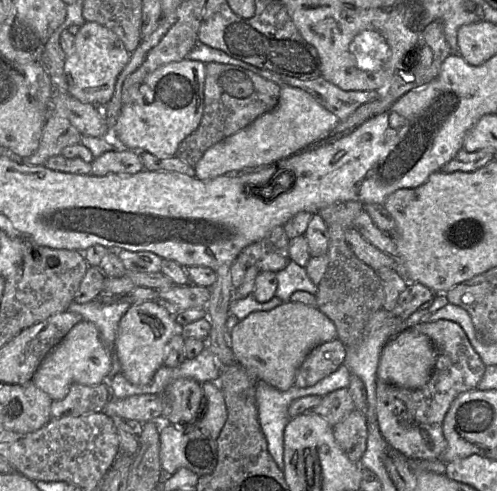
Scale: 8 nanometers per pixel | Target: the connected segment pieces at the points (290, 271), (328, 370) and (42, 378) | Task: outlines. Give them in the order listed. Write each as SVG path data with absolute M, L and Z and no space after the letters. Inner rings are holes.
M292 260L285 268L275 273L277 277L275 297L284 302L288 302L295 291L306 291L315 295L318 290L318 285L315 285L308 277L305 267L299 266Z
M337 338L314 347L300 365L294 386L306 388L315 385L335 372L346 356L344 344Z
M77 323L65 337L45 356L33 375L32 383L54 401L62 400L74 384L99 385L107 379L111 358L105 349L95 324Z

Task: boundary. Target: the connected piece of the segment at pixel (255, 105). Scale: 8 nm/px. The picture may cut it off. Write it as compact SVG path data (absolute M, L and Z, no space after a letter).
M215 62L205 64L202 118L197 129L179 144L174 157L194 168L211 146L272 111L278 104L280 91L281 86L243 68Z

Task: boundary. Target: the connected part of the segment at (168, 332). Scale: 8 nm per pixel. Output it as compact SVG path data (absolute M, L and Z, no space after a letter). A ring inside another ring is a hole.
M155 301L133 303L119 321L115 341L116 353L121 365L121 373L134 385L151 382L155 372L163 365L166 346L171 338L180 334L180 325Z

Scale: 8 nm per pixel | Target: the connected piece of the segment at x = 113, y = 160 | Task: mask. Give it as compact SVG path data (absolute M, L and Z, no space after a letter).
M129 149L105 152L91 162L91 175L94 176L108 174L133 175L143 169L139 152Z

